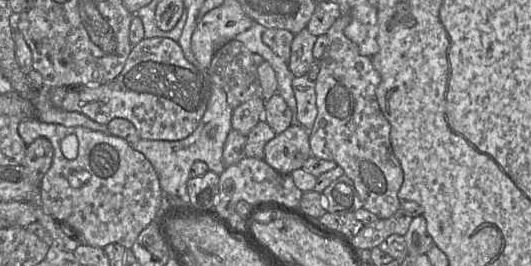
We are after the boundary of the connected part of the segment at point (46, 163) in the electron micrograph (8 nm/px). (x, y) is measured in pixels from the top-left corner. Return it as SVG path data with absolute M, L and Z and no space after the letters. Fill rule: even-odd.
M39 137L26 148L22 165L34 186L40 188L41 181L49 170L53 159L53 147L47 138Z

